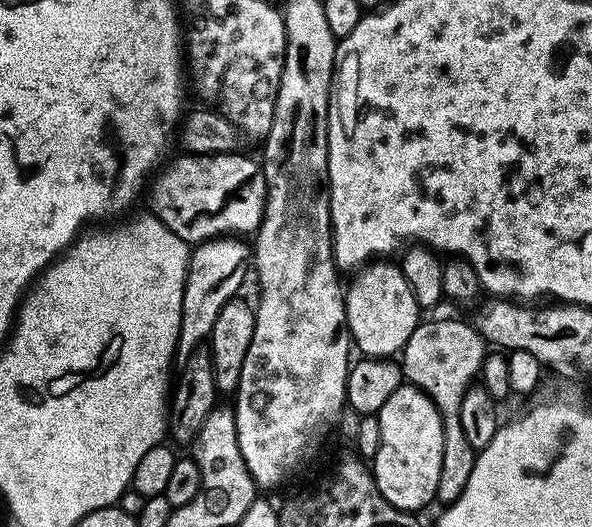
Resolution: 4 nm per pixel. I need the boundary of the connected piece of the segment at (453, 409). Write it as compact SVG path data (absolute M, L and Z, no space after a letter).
M440 318L437 322L421 321L402 351L405 379L432 397L444 417L442 476L438 476L436 493L436 502L440 504L456 502L466 488L466 480L470 480L470 472L474 472L477 451L473 450L470 440L466 440L466 432L462 432L460 409L462 396L473 383L472 373L475 370L477 373L484 365L485 353L486 343L480 337L480 331L456 318Z

